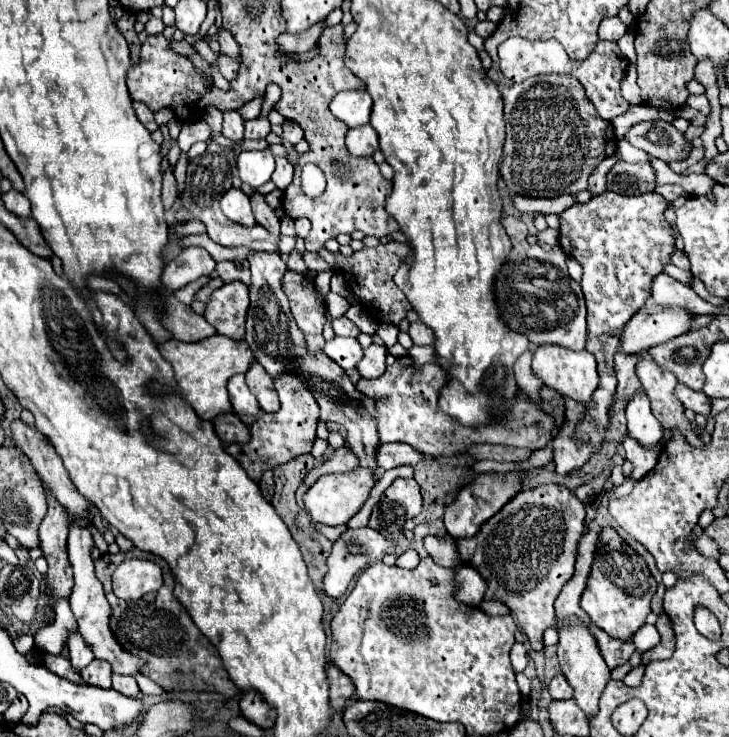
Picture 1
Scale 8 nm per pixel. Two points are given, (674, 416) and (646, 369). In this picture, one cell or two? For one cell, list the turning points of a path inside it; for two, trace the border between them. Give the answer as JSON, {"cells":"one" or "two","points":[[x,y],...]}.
{"cells":"one","points":[[654,385]]}

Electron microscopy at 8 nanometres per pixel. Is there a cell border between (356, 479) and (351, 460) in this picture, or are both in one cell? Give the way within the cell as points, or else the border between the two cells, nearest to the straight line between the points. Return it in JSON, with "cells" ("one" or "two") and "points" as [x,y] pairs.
{"cells":"two","points":[[308,487],[311,487],[313,484],[315,484],[315,482],[317,482],[317,480],[323,474],[351,471],[354,470],[358,465],[360,465]]}

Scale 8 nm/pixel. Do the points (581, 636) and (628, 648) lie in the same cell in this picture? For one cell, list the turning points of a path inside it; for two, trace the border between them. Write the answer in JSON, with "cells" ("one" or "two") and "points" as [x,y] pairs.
{"cells":"two","points":[[590,625],[591,632],[610,671]]}

